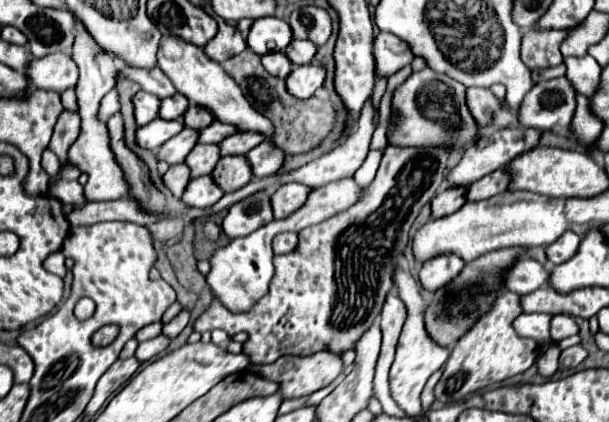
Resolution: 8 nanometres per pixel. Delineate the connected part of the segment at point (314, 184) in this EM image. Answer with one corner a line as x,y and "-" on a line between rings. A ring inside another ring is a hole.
367,102
367,108
363,108
363,116
359,118
357,130
331,154
325,154
315,162
309,162
309,168
299,170
297,182
315,190
329,182
351,178
367,158
371,134
373,134
373,108
371,102

